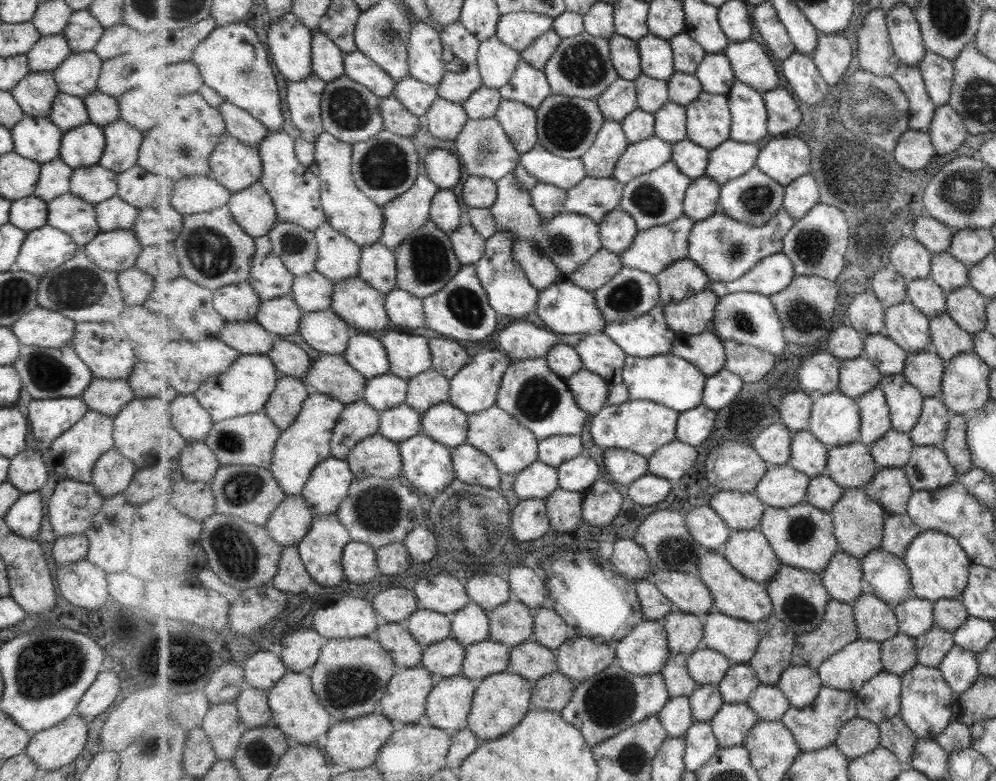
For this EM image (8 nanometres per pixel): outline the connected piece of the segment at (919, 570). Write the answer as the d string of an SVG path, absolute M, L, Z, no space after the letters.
M925 530L913 539L903 556L912 574L914 596L936 602L955 599L965 590L972 561L955 537L940 530Z

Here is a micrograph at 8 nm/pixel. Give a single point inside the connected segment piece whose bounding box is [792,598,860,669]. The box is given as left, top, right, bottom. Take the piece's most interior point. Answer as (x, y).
(839, 629)

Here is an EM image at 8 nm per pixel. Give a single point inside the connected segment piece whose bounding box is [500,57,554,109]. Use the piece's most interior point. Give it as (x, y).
(529, 85)

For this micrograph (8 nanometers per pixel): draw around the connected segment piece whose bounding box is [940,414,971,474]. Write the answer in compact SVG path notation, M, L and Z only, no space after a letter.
M954 414L949 417L948 435L940 445L947 453L949 462L953 468L957 468L957 474L965 474L971 468L969 451L965 440L966 416Z

